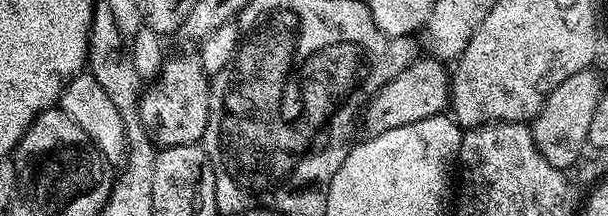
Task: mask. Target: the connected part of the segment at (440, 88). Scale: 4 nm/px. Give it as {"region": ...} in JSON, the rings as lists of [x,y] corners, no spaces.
{"region":[[[433,58],[415,59],[413,64],[406,67],[403,72],[396,74],[392,82],[377,92],[366,103],[360,116],[360,124],[367,128],[370,136],[384,134],[384,130],[396,130],[396,126],[412,126],[412,122],[420,122],[424,118],[443,115],[450,102],[451,77],[444,69],[443,61]]]}

